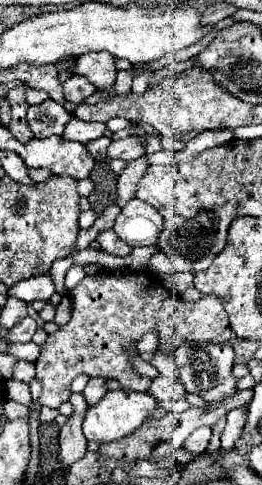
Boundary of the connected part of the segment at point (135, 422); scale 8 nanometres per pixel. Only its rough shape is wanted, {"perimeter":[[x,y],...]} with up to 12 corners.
{"perimeter":[[108,391],[88,407],[84,437],[128,437],[158,407],[146,393]]}

